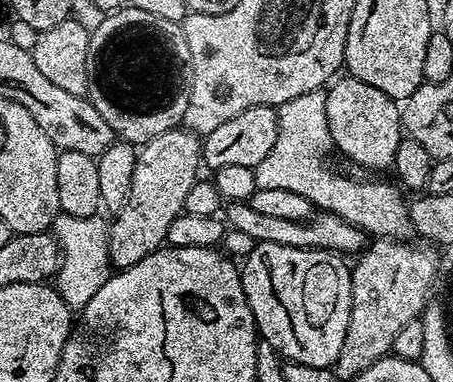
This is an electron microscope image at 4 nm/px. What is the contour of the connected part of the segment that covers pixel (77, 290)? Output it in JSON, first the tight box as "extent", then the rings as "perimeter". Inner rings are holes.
{"extent":[53,214,113,309],"perimeter":[[[59,214],[53,224],[53,234],[59,243],[59,270],[54,276],[53,283],[57,288],[59,295],[72,309],[81,309],[85,305],[89,305],[89,301],[93,301],[93,293],[97,293],[97,289],[101,289],[101,285],[105,285],[105,281],[111,278],[113,268],[111,266],[111,258],[109,257],[109,241],[107,240],[107,232],[109,230],[108,220],[102,214],[90,215],[89,217],[73,217],[72,215]]]}

